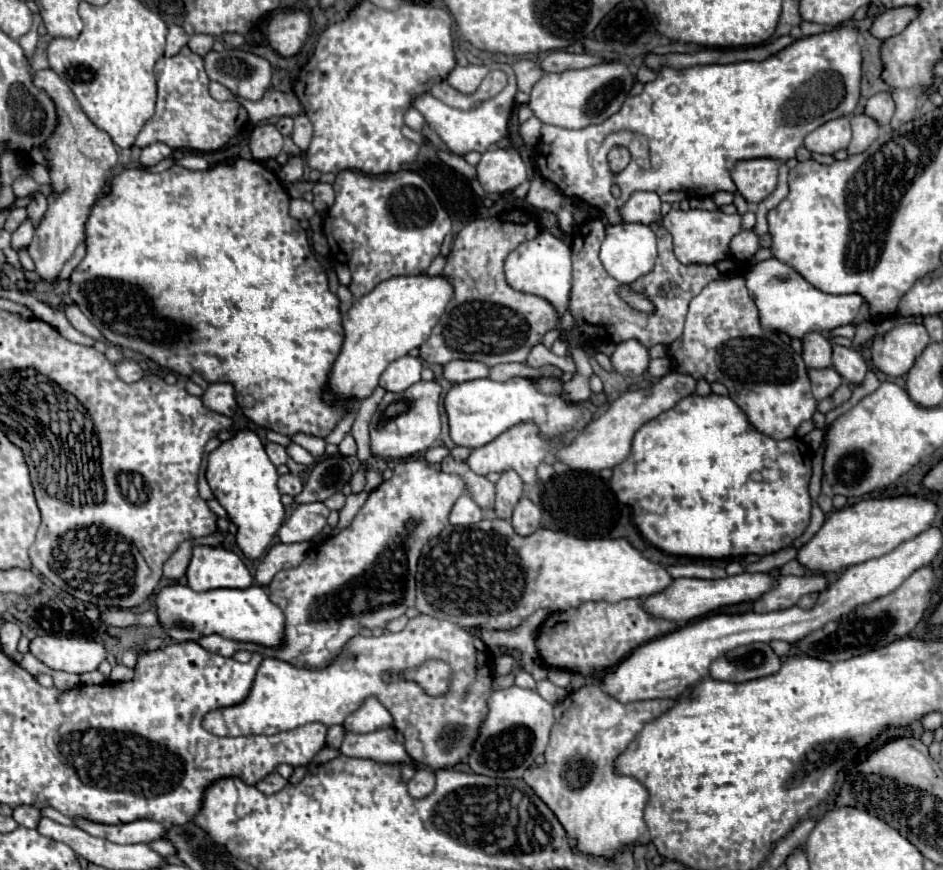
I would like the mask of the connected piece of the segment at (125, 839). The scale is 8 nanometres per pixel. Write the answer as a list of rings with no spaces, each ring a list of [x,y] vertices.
[[[75,820],[75,824],[89,832],[91,836],[107,838],[115,844],[139,844],[139,842],[153,842],[161,840],[167,834],[167,828],[161,822],[151,822],[151,820],[135,820],[129,824],[117,824],[117,826],[105,826],[105,824],[95,824],[89,820]]]

